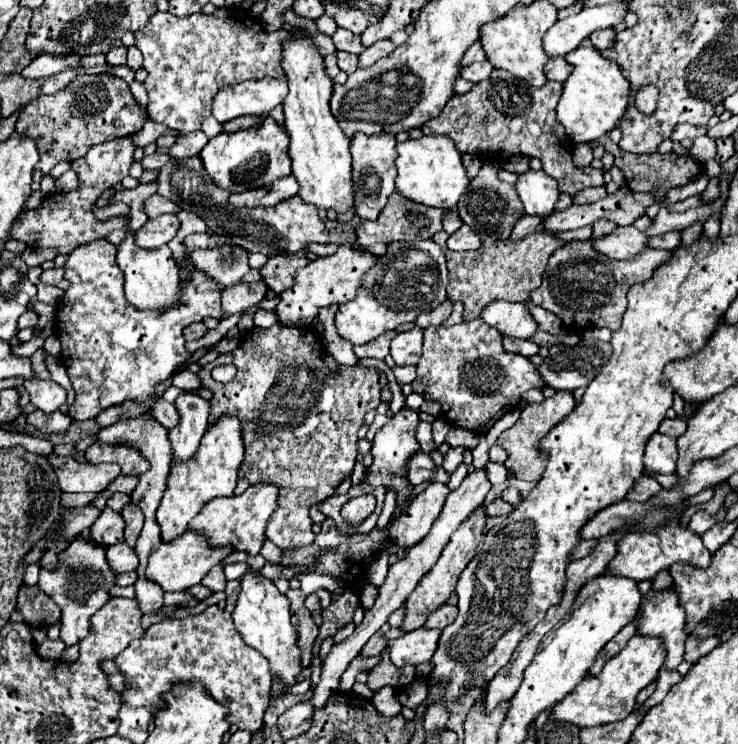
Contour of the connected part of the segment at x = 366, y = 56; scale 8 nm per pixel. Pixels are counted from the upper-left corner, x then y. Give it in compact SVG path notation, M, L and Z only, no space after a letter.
M380 40L380 42L376 42L376 44L372 44L362 56L360 56L360 68L368 68L370 64L374 64L376 60L380 60L380 58L384 58L384 56L388 56L390 52L394 52L394 44L392 44L392 40Z

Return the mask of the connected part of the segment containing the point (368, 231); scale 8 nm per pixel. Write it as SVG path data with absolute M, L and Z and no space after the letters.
M394 192L388 198L388 204L384 206L384 210L380 212L378 220L374 222L360 222L354 230L356 230L356 244L358 246L370 246L376 242L396 242L396 240L426 240L432 238L436 232L442 230L442 214L440 208L424 208L422 204L412 204L412 200L404 200L404 196L400 196L398 192Z

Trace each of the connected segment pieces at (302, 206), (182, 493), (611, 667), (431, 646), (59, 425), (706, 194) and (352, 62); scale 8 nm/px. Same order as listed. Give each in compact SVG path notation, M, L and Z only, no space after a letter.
M200 156L170 160L160 170L156 184L160 196L170 198L172 192L172 200L184 206L184 210L200 214L200 218L204 218L204 222L208 224L208 230L220 236L228 236L236 246L248 252L262 252L266 256L274 256L276 252L298 252L312 242L328 242L328 232L318 216L316 206L306 204L300 196L294 196L292 200L282 200L280 204L270 208L238 208L228 204L230 194L226 190L220 190L212 182Z
M220 416L212 426L208 426L202 436L196 456L188 462L172 462L166 490L160 500L156 520L160 524L160 536L164 542L184 534L188 522L200 512L200 508L216 496L232 496L238 480L238 468L242 464L244 446L242 446L242 428L236 416Z
M632 636L624 650L610 658L598 676L586 676L564 700L556 704L550 720L570 722L578 728L600 726L616 720L624 720L632 714L632 706L636 704L636 694L648 684L658 680L658 670L662 668L666 658L666 648L662 638L658 636Z
M420 628L420 630L408 632L396 640L388 640L392 664L402 668L406 664L418 666L422 662L428 662L438 648L440 634L442 634L442 630Z
M34 410L32 414L26 416L28 426L32 426L36 432L40 434L54 434L54 432L64 432L72 418L66 412L52 412L52 414L44 414L40 410Z
M718 177L710 178L707 189L701 194L702 199L705 202L710 203L717 199L719 195L720 195L719 178Z
M336 52L338 54L338 66L342 72L346 74L352 74L356 68L358 68L358 58L348 54L348 52Z

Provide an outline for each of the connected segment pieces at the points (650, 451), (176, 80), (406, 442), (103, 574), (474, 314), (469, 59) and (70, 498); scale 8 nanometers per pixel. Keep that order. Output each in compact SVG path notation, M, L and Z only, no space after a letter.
M660 432L652 434L652 438L646 444L644 450L644 468L648 472L660 472L660 474L674 474L676 472L676 438L664 436Z
M218 8L214 14L192 14L188 18L178 18L170 12L156 12L150 16L148 24L140 30L140 32L134 32L136 36L136 48L144 54L144 68L148 72L148 78L144 80L144 86L148 92L148 105L147 113L150 114L150 118L158 124L164 124L168 128L174 128L182 134L188 134L188 132L194 132L200 128L200 122L204 116L210 114L210 106L212 106L212 98L216 96L216 92L222 88L222 86L232 86L232 84L240 84L244 80L250 80L250 78L260 78L260 76L272 76L272 78L278 78L278 76L284 76L282 68L280 68L280 60L282 60L282 42L288 38L288 30L276 30L276 32L266 32L260 22L248 12L248 10L232 10L232 8Z
M402 408L398 414L394 414L378 432L376 432L376 438L374 438L374 446L372 446L372 456L374 456L374 462L372 466L368 468L368 484L372 486L386 486L386 488L396 488L398 492L398 504L402 506L402 512L406 510L406 498L410 496L412 492L412 486L408 484L408 480L404 478L406 474L406 462L410 460L410 456L414 452L420 450L416 438L414 438L414 432L416 432L416 426L418 426L418 416L412 408Z
M76 538L62 554L56 572L40 570L40 590L46 592L62 610L62 642L66 646L78 644L90 632L90 618L98 612L106 600L110 600L108 590L114 586L114 572L108 572L108 562L104 560L104 548L94 546L94 542L86 542Z
M486 162L478 176L468 184L464 196L460 196L460 202L458 202L458 214L462 218L464 224L472 226L476 230L476 234L480 236L482 240L482 246L478 250L472 250L472 252L452 252L452 250L446 250L446 260L448 260L448 298L454 300L454 302L462 302L464 304L464 320L472 320L472 318L478 318L482 308L488 306L490 302L494 300L508 300L508 302L526 302L530 298L530 292L534 288L540 286L540 280L542 280L542 272L548 264L548 258L550 254L556 250L556 248L562 248L566 242L556 238L554 232L548 232L548 230L536 230L520 240L512 240L510 234L512 234L512 228L514 224L518 222L518 218L524 216L524 210L522 210L522 204L520 204L520 198L514 194L514 184L506 184L506 182L500 182L498 176L498 164L492 164L492 162Z
M476 42L476 44L472 44L472 46L466 50L464 58L460 60L460 66L470 66L470 64L474 64L474 62L482 62L482 60L486 60L486 56L484 56L482 44Z
M62 493L60 504L63 508L87 506L93 502L97 493Z

